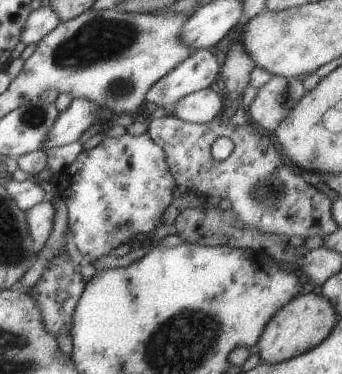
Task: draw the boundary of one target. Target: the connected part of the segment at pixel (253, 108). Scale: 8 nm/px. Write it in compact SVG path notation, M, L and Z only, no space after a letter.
M273 76L247 107L247 119L273 133L305 94L302 78Z

